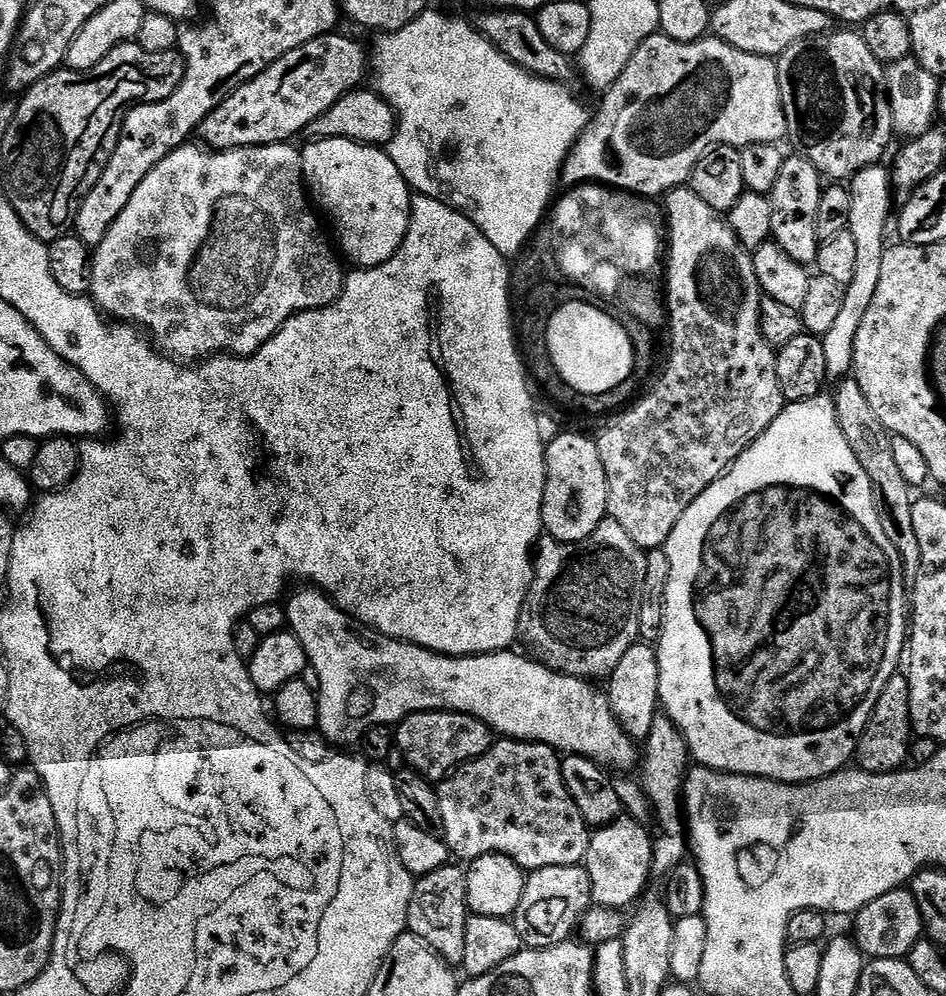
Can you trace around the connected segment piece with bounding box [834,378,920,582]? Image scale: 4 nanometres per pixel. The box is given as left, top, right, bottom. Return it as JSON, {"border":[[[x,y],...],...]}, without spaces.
{"border":[[[848,378],[837,386],[834,391],[836,402],[836,417],[842,426],[842,434],[846,434],[846,442],[850,442],[850,450],[854,450],[854,458],[862,462],[862,470],[866,470],[866,478],[870,478],[870,486],[874,490],[874,502],[878,510],[878,518],[882,518],[882,530],[886,530],[886,538],[894,542],[894,550],[900,555],[900,565],[904,567],[904,579],[915,580],[920,569],[920,547],[918,534],[914,534],[914,518],[912,506],[914,496],[911,496],[910,485],[894,459],[892,436],[882,426],[878,414],[866,402],[866,394],[862,394],[862,386],[854,378]]]}

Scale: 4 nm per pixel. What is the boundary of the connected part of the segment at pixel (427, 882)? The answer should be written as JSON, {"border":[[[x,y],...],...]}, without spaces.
{"border":[[[450,862],[442,866],[442,870],[434,870],[434,874],[421,876],[413,883],[408,907],[407,931],[422,938],[422,942],[426,942],[426,946],[430,946],[434,954],[453,966],[462,965],[462,957],[466,951],[466,922],[470,915],[467,881],[467,871],[459,863]]]}

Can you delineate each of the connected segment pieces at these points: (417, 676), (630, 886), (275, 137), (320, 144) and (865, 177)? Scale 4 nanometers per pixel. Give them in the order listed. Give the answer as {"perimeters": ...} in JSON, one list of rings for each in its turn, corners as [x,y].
{"perimeters":[[[[304,586],[301,592],[296,592],[292,597],[289,595],[286,600],[286,611],[288,614],[287,627],[298,638],[298,642],[302,642],[302,646],[308,655],[308,663],[313,666],[319,677],[319,698],[320,698],[320,732],[325,736],[329,745],[336,744],[356,744],[359,745],[364,739],[366,730],[370,730],[379,724],[395,726],[401,720],[405,720],[410,714],[415,712],[461,712],[462,714],[470,714],[474,718],[478,718],[484,724],[492,729],[493,733],[499,734],[504,738],[513,740],[530,740],[534,744],[548,744],[556,749],[560,754],[571,754],[573,756],[586,756],[589,760],[596,761],[601,766],[609,766],[613,764],[616,768],[624,768],[620,770],[628,770],[632,763],[638,760],[638,744],[632,737],[627,736],[620,729],[620,724],[616,720],[616,715],[612,713],[612,707],[608,701],[607,695],[603,691],[600,692],[595,683],[585,682],[576,676],[567,676],[561,672],[551,672],[544,664],[529,658],[527,655],[519,656],[516,650],[505,650],[502,652],[487,652],[481,656],[444,656],[441,652],[431,652],[417,644],[405,644],[403,640],[391,640],[389,636],[383,636],[374,628],[368,628],[365,624],[359,624],[353,620],[347,612],[344,612],[337,606],[325,593],[321,592],[315,586]]],[[[621,814],[592,832],[583,867],[590,878],[592,903],[598,908],[628,910],[645,895],[644,887],[654,876],[652,870],[653,833],[634,818]]],[[[329,34],[319,36],[302,46],[298,50],[290,50],[290,54],[282,54],[262,74],[258,74],[252,80],[247,80],[238,90],[234,90],[213,112],[202,121],[198,129],[203,143],[212,150],[225,148],[253,148],[263,144],[283,144],[295,141],[299,132],[303,133],[318,118],[318,114],[326,114],[338,98],[342,98],[347,92],[355,92],[365,83],[370,72],[370,56],[356,40],[348,36],[336,36]]],[[[330,138],[303,145],[300,157],[304,183],[315,207],[337,224],[343,259],[356,268],[373,268],[394,258],[410,226],[414,193],[387,151],[380,146]]],[[[884,166],[862,170],[850,181],[852,197],[850,198],[850,226],[848,232],[854,234],[854,243],[857,246],[854,278],[850,278],[847,289],[864,291],[863,299],[872,300],[878,291],[878,282],[882,278],[882,258],[886,251],[884,239],[888,236],[888,219],[893,219],[894,193],[892,177],[889,169]]]]}

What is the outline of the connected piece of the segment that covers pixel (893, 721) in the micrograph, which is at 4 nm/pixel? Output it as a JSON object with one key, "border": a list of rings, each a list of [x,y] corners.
{"border":[[[897,674],[890,678],[890,682],[886,682],[886,686],[870,714],[866,730],[860,735],[860,741],[856,743],[855,763],[860,763],[857,764],[859,771],[870,774],[899,772],[909,763],[908,751],[913,739],[912,695],[908,677],[904,674]]]}

